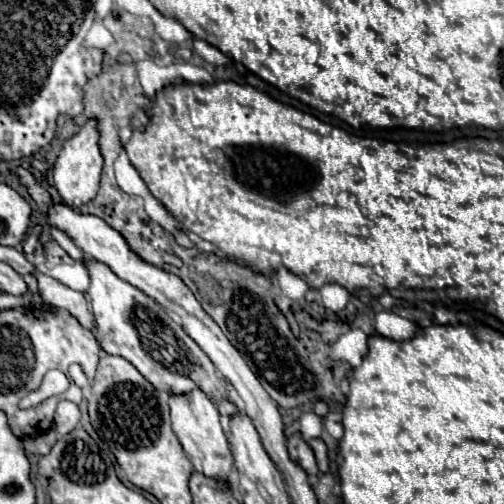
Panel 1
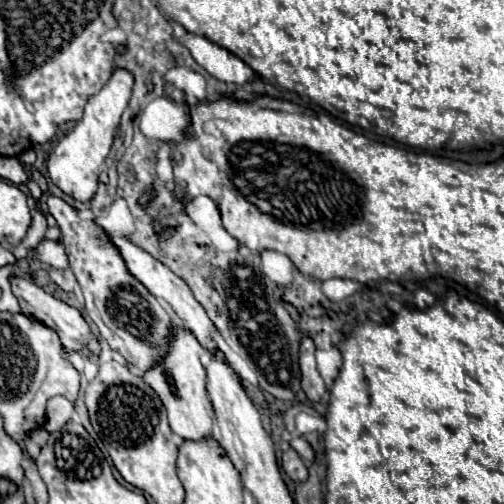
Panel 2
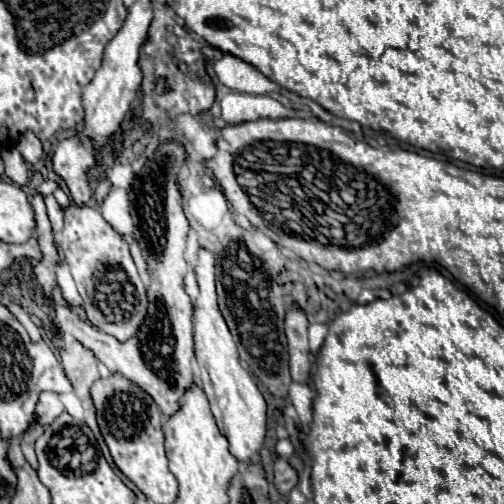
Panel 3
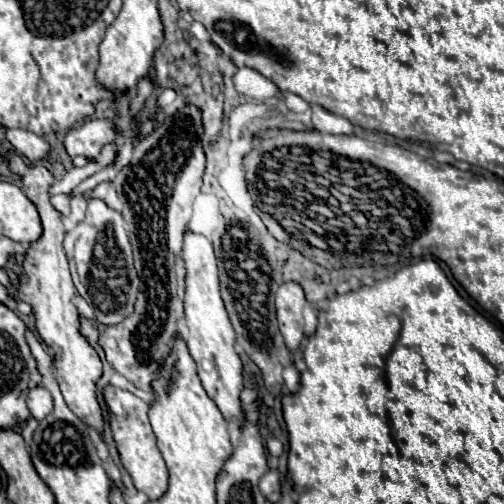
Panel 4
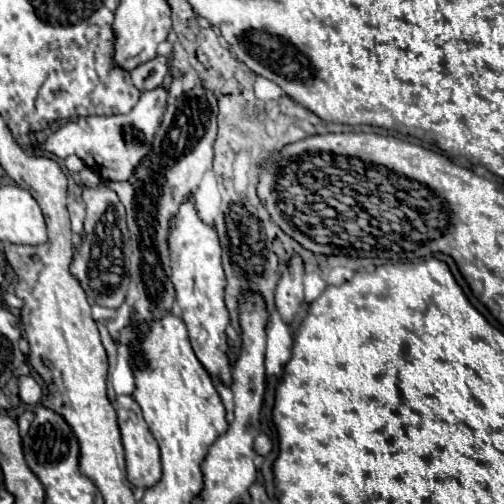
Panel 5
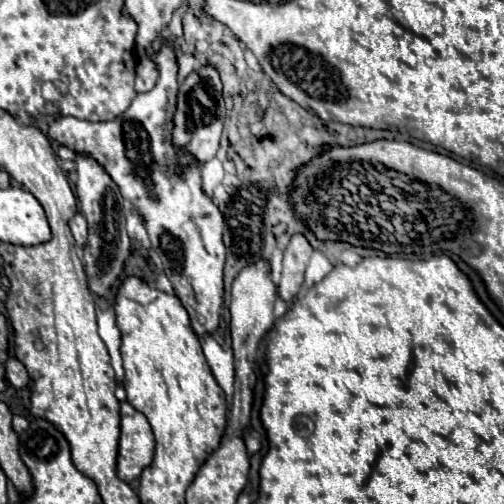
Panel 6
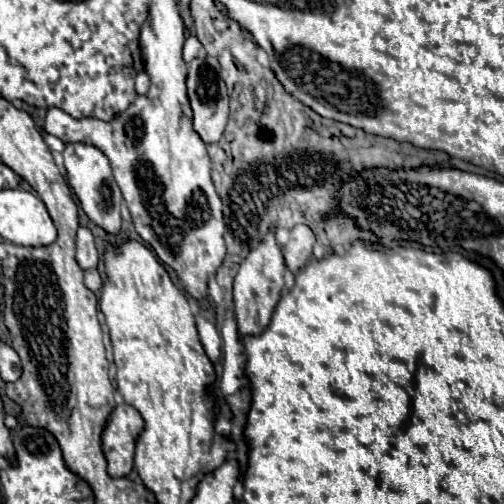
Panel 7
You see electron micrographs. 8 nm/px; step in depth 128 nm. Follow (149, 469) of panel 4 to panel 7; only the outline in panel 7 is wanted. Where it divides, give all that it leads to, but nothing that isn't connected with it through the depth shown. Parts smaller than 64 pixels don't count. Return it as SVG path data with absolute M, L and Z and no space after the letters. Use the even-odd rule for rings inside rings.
M118 404L102 434L102 448L112 478L128 476L134 468L136 440L144 430L144 420L130 404Z

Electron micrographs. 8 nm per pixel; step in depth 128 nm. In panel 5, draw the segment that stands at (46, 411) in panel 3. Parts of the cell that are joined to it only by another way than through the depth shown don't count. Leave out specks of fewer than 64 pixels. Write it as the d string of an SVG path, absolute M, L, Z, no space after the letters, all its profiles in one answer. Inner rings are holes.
M32 376L20 378L20 384L18 386L20 386L20 400L26 402L26 404L30 404L30 406L38 404L44 398L42 386Z

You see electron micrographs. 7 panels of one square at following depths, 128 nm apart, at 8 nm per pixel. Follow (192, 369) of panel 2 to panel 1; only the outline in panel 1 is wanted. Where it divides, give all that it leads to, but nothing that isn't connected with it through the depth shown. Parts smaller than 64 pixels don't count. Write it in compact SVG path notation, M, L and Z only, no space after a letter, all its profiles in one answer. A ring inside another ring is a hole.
M192 390L188 396L170 396L170 418L174 434L178 436L186 456L192 460L194 468L204 476L224 482L230 486L230 476L234 474L234 456L228 438L220 426L220 414L214 404L200 390Z

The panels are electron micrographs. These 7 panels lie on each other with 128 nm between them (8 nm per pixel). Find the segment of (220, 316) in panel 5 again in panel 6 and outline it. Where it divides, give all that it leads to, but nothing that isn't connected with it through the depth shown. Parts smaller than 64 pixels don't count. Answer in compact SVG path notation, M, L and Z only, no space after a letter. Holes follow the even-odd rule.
M150 48L150 56L160 68L160 80L150 92L138 94L124 116L108 122L88 122L72 116L60 116L50 124L48 138L74 150L76 154L94 158L140 212L152 250L162 260L164 272L174 286L174 294L190 316L192 330L202 338L218 330L220 310L224 306L224 220L216 204L202 192L200 166L192 166L180 176L176 174L178 152L172 148L170 140L172 112L176 110L178 94L178 64L172 48Z

